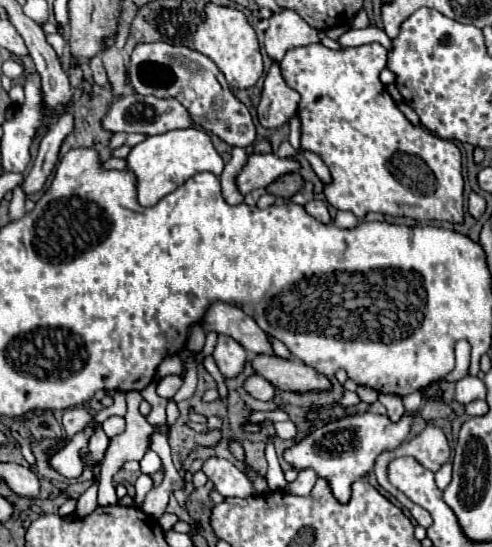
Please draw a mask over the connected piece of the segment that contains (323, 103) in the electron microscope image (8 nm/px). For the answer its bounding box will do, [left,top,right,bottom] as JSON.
[280,43,464,223]

